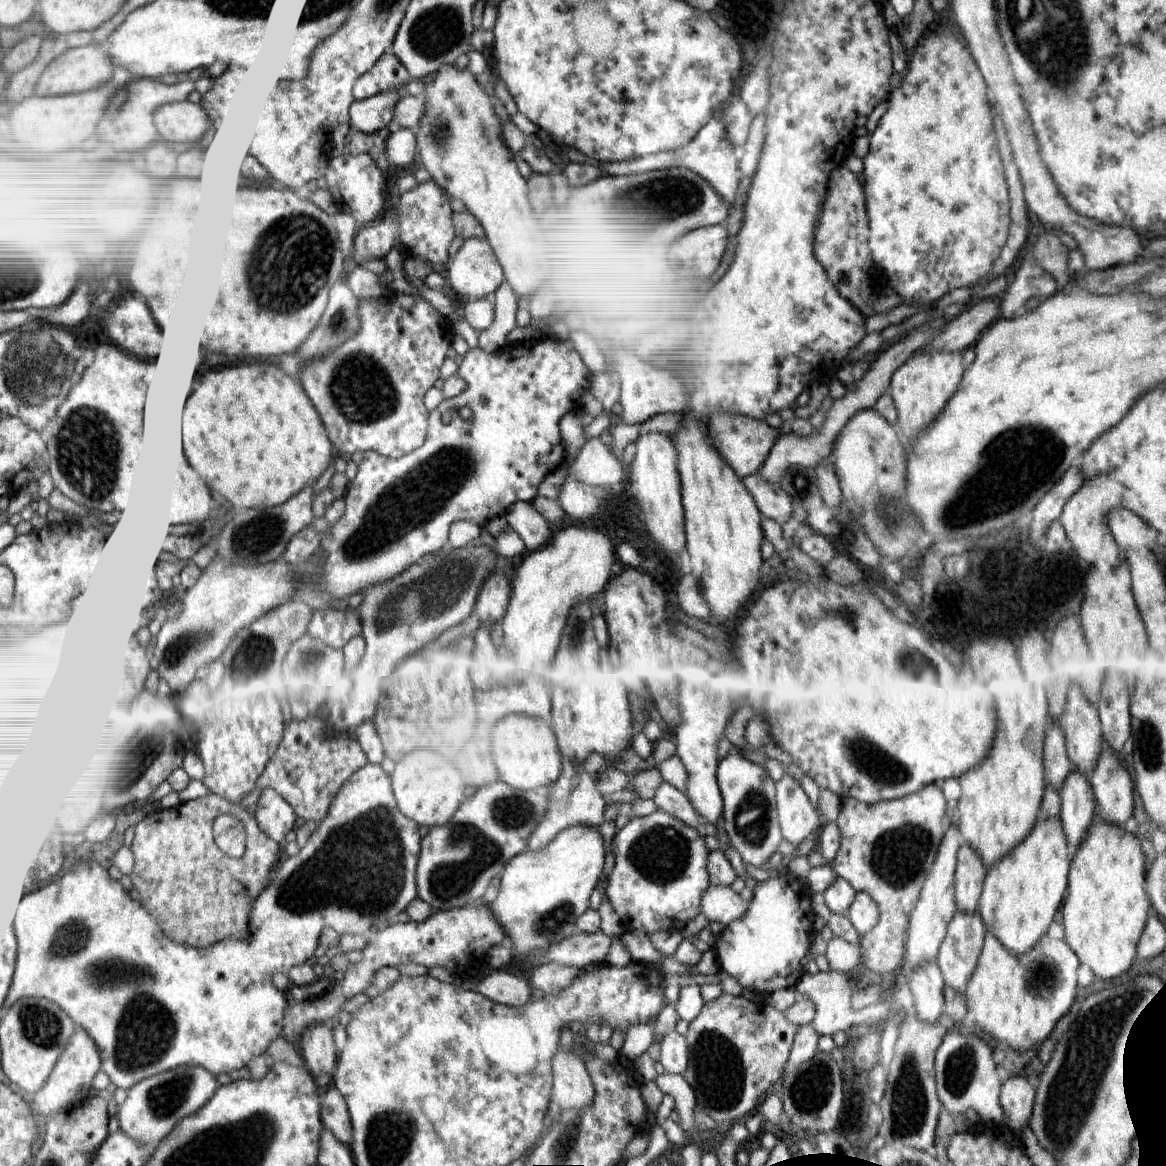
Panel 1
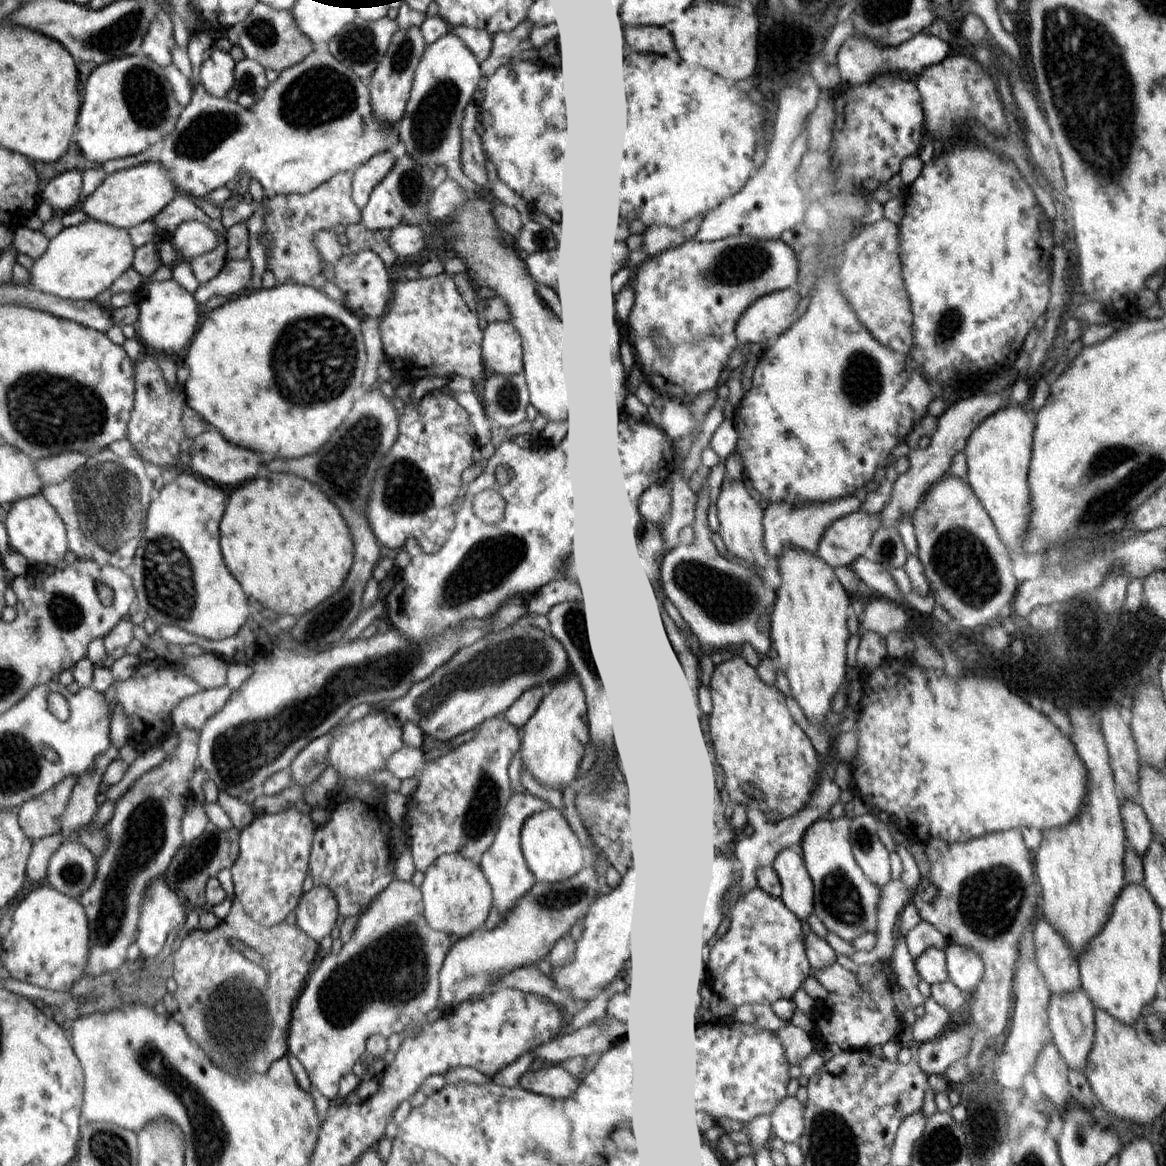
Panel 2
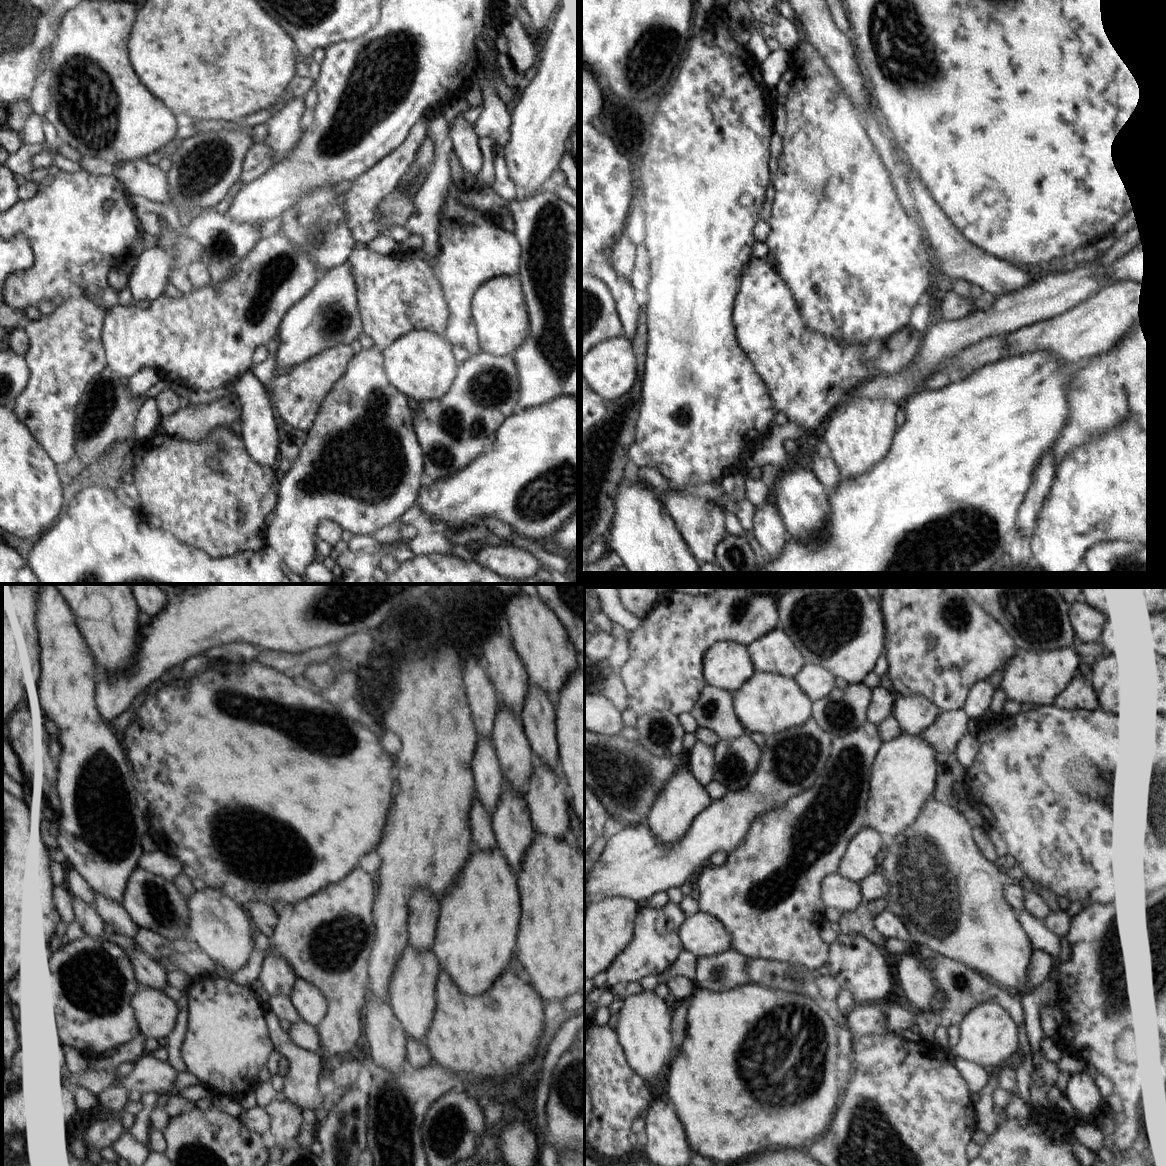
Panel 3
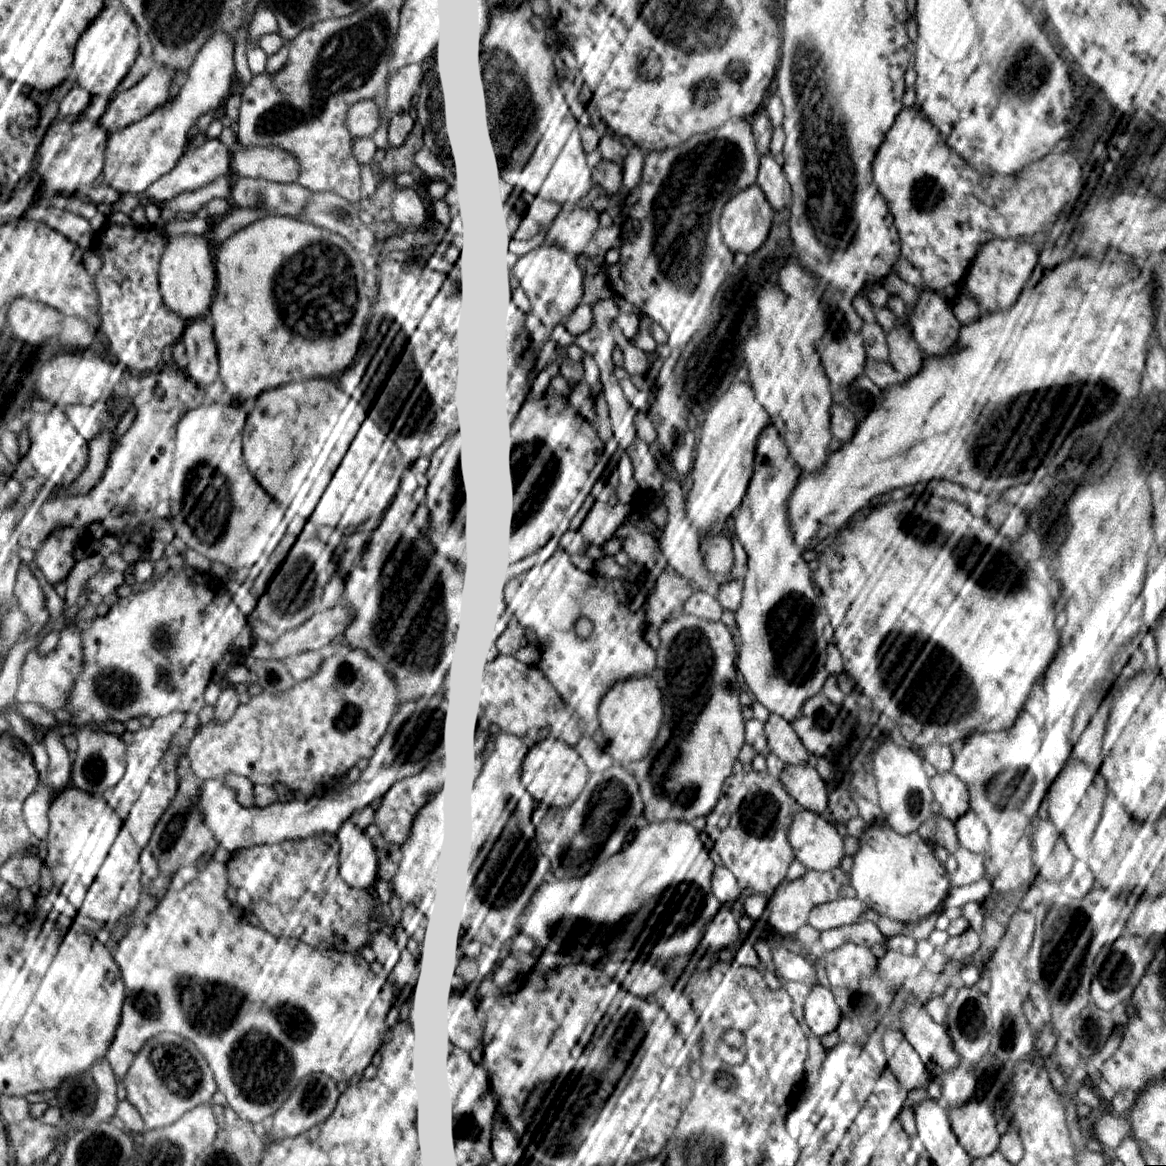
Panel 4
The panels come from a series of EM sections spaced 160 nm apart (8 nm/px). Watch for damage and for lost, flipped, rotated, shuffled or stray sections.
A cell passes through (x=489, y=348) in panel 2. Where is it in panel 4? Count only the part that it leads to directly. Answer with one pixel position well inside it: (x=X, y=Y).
(x=553, y=281)

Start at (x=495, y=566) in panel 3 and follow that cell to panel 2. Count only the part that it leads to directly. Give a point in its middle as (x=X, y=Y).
(x=552, y=1081)

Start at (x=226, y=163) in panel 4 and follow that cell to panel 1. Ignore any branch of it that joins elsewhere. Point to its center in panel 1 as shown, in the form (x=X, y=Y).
(x=128, y=127)

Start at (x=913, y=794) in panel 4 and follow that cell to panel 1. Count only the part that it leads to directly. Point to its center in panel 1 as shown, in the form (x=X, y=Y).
(x=797, y=818)

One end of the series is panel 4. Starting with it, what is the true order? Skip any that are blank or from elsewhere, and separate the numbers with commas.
4, 3, 1, 2

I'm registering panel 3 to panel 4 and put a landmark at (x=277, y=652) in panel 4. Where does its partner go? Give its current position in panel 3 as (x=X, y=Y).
(x=179, y=254)

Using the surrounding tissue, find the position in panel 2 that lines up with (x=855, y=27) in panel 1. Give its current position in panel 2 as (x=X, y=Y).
(x=886, y=81)

